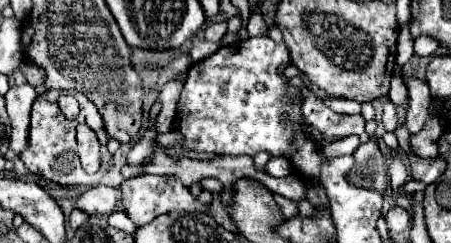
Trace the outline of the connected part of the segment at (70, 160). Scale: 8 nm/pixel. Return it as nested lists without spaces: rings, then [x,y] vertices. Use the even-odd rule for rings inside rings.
[[[48,91],[48,93],[42,93],[42,95],[36,97],[36,101],[32,105],[32,115],[30,115],[28,147],[18,157],[30,173],[38,173],[38,175],[50,179],[56,185],[62,185],[62,187],[68,187],[68,185],[95,187],[99,184],[99,178],[104,176],[113,166],[112,155],[107,150],[108,137],[102,133],[102,117],[100,117],[94,103],[86,99],[86,125],[92,127],[97,134],[98,141],[100,141],[102,161],[99,171],[89,175],[82,169],[82,165],[78,165],[78,155],[76,155],[76,125],[78,125],[78,121],[64,119],[64,115],[58,109],[56,99],[48,97],[50,93],[56,93],[56,91]]]

